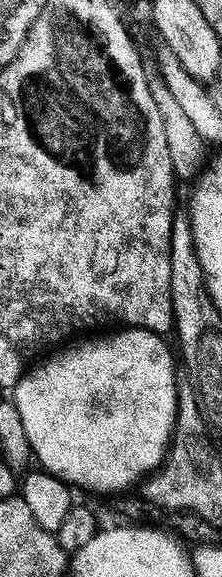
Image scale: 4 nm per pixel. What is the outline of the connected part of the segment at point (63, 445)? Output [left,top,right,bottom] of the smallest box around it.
[17,327,179,495]

